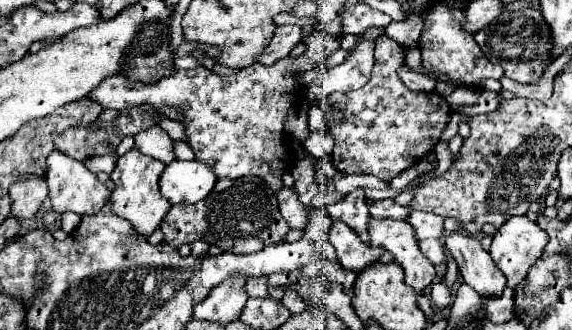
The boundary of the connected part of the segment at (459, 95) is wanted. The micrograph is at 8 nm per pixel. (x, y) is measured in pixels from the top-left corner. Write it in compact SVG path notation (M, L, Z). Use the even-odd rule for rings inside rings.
M456 87L456 91L452 95L446 97L446 103L450 105L452 111L464 107L464 105L474 105L478 101L480 91L478 89L470 89L470 87Z

